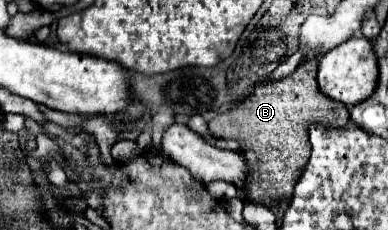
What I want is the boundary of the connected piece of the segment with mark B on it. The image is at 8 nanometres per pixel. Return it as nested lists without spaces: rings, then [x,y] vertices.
[[[308,57],[296,67],[292,75],[278,81],[270,79],[258,83],[242,103],[232,105],[210,121],[210,133],[214,137],[236,139],[242,143],[242,155],[250,167],[248,183],[244,187],[246,201],[276,207],[276,203],[290,199],[294,185],[310,157],[308,127],[312,123],[342,127],[350,121],[348,107],[326,97],[318,89],[316,73],[318,57]]]

